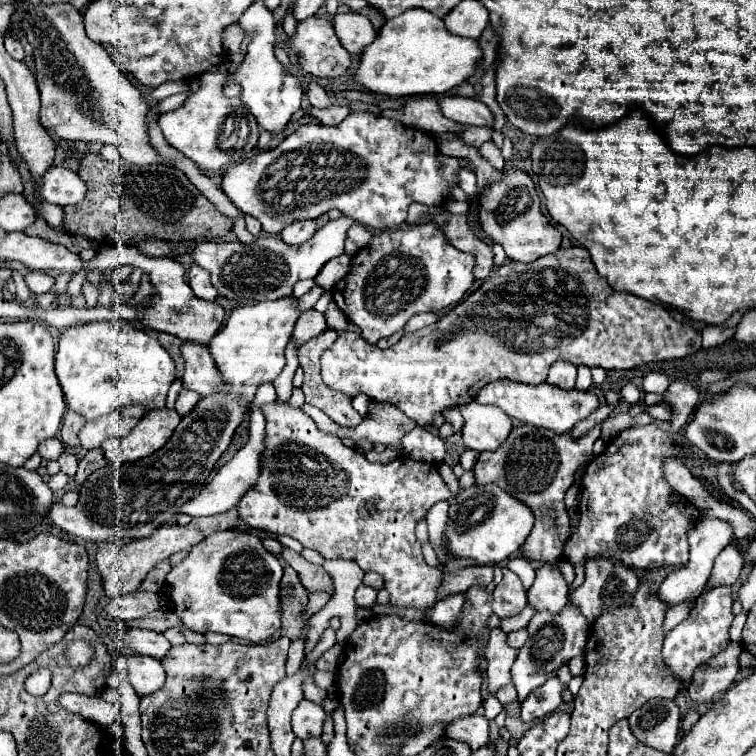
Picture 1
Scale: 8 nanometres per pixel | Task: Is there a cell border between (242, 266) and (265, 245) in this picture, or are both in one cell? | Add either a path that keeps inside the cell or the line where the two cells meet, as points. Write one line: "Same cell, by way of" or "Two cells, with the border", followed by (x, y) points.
Same cell, by way of (255, 257)

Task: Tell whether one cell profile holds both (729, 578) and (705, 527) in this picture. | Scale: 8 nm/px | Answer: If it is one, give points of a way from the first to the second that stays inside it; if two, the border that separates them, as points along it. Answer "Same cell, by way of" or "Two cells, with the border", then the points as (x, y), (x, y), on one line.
Two cells, with the border (708, 585), (716, 558), (735, 539)

